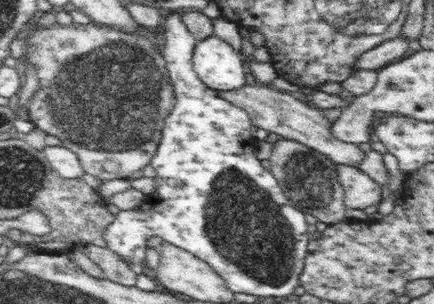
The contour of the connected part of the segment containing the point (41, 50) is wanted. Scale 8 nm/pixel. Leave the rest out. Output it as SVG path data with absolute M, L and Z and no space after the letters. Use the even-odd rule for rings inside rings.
M74 22L69 27L55 24L50 29L39 25L27 37L27 55L41 81L37 93L28 101L30 121L46 134L56 135L61 146L73 150L84 171L92 173L100 181L107 181L129 178L132 173L150 164L162 138L165 118L173 109L175 100L165 58L153 41L138 33L125 33L93 23L80 25ZM85 67L93 69L93 79L89 81L87 91Z

